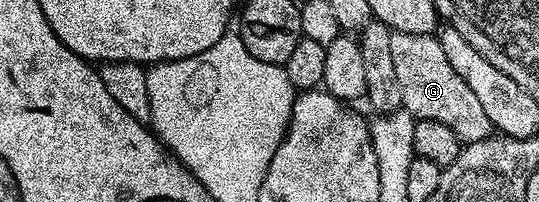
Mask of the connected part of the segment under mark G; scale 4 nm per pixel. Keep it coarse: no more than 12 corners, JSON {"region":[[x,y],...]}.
{"region":[[392,31],[402,110],[463,145],[493,128],[434,34]]}

